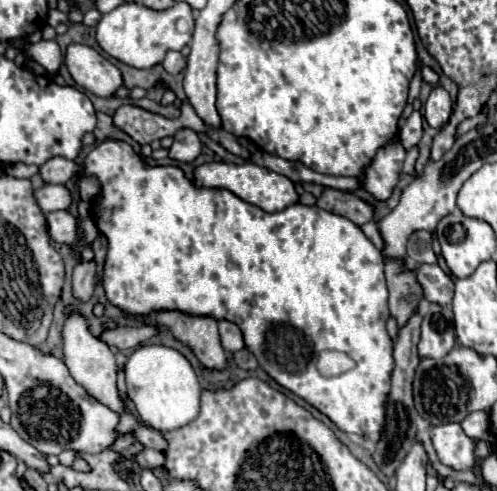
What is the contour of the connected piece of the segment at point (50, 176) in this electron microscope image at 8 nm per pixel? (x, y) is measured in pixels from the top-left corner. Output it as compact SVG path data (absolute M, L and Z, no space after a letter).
M56 156L40 166L40 176L48 184L66 184L76 170L78 170L78 166L72 160Z

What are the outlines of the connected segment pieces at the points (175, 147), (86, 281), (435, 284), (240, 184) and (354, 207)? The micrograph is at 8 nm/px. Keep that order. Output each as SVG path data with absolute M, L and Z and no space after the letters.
M182 128L174 134L174 144L170 146L170 158L178 162L192 162L200 156L202 142L198 134L190 128Z
M88 262L88 264L76 264L74 266L74 274L72 274L72 294L78 302L88 302L92 292L94 292L94 272L96 272L96 264Z
M420 264L416 266L418 280L424 286L424 296L436 304L450 304L454 298L454 282L438 264Z
M210 162L210 164L202 164L196 168L194 172L194 182L196 186L206 186L206 188L224 188L230 190L232 194L236 194L238 198L246 200L252 206L262 208L264 212L280 212L290 204L298 202L298 194L294 190L294 184L282 176L276 174L268 168L256 166L252 162L248 164L226 164L226 162Z
M326 186L322 190L316 206L320 206L322 210L340 214L358 226L362 226L374 218L374 206L370 202L354 196L352 192L342 192L342 190L330 188L330 186Z

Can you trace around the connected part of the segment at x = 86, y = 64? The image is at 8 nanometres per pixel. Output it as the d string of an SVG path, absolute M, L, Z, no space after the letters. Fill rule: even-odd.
M70 44L66 50L66 66L74 82L100 98L112 98L124 84L122 72L102 58L94 48L84 44Z

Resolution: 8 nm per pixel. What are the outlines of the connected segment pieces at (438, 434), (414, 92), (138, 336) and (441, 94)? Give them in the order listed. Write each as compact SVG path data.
M458 422L432 426L430 438L442 464L454 470L466 470L476 464L474 440L468 438Z
M418 68L412 80L410 81L409 93L408 93L408 103L412 104L413 101L418 98L423 79L421 75L421 70Z
M142 326L142 328L114 328L114 330L102 332L98 338L106 340L106 344L116 346L118 350L124 350L124 348L136 348L138 344L142 344L144 340L148 340L156 332L158 330L152 328L152 326Z
M434 86L426 104L424 104L424 118L432 128L442 128L452 114L452 98L442 86Z

